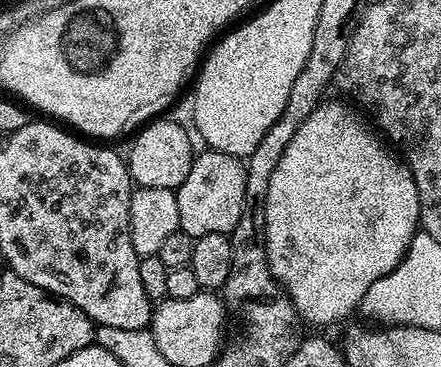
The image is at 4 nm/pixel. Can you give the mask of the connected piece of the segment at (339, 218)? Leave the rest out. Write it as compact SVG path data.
M320 100L319 106L309 115L309 119L305 119L305 123L301 123L297 127L293 139L289 139L289 145L285 147L285 153L281 155L281 159L277 163L277 171L273 171L273 179L269 179L269 195L265 199L265 239L267 240L267 262L271 268L271 274L285 290L291 302L295 304L300 318L306 324L308 321L311 325L331 325L334 321L345 320L351 312L354 314L359 308L365 291L369 291L369 287L377 279L381 279L381 275L393 271L393 267L397 267L397 263L401 263L409 243L420 228L417 183L413 179L410 169L404 167L400 158L382 140L379 142L363 126L362 119L350 109L350 107L352 108L350 104L347 106L342 105L339 101L327 100Z

